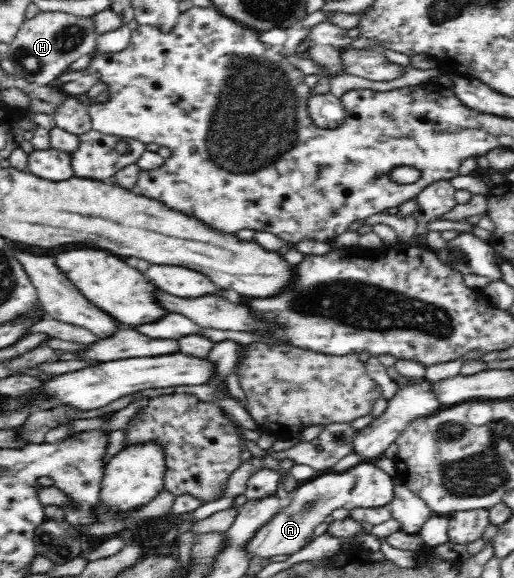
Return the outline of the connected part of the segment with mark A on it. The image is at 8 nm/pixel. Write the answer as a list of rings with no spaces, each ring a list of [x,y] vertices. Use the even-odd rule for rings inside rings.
[[[373,460],[362,461],[359,465],[343,472],[326,471],[311,480],[301,482],[291,493],[289,501],[283,502],[282,509],[259,526],[259,529],[255,529],[255,535],[252,535],[251,541],[245,541],[243,550],[247,554],[247,560],[251,561],[253,558],[265,558],[267,560],[270,557],[275,557],[275,555],[287,555],[287,557],[295,555],[315,539],[313,535],[318,523],[325,521],[325,518],[331,515],[335,509],[341,509],[341,507],[348,510],[356,507],[369,509],[389,506],[390,501],[394,498],[394,483],[394,477],[376,466]]]

